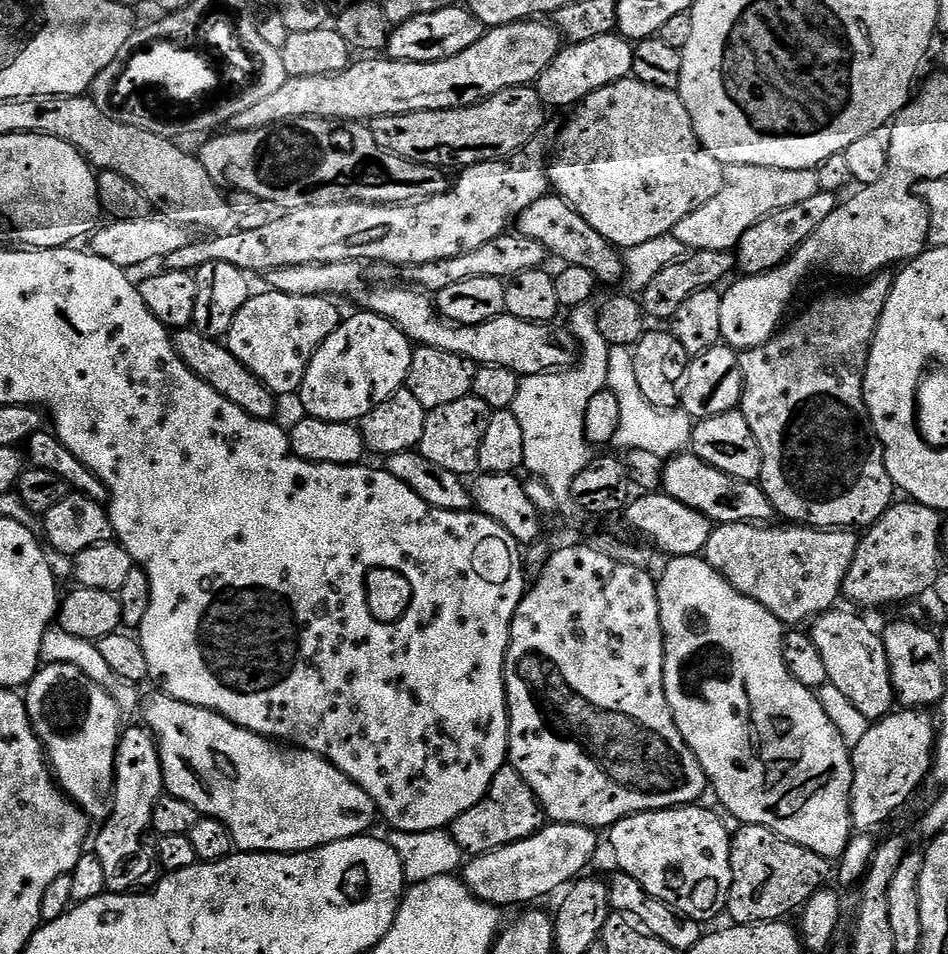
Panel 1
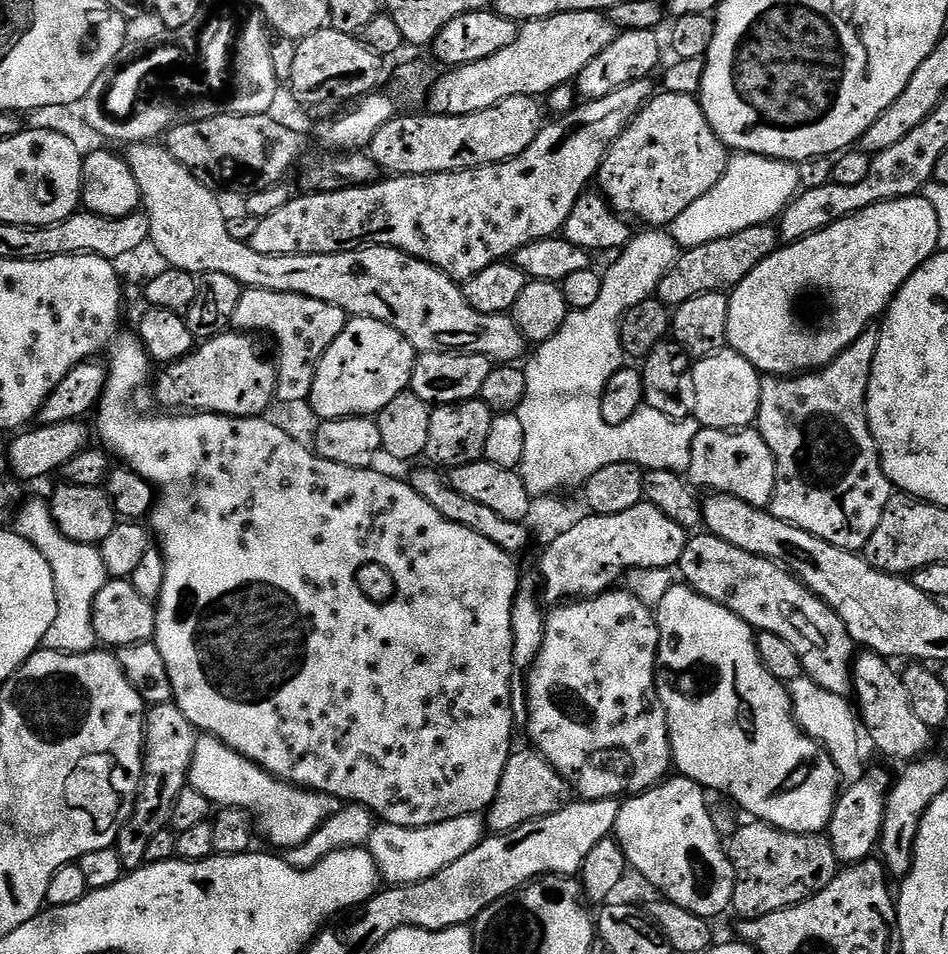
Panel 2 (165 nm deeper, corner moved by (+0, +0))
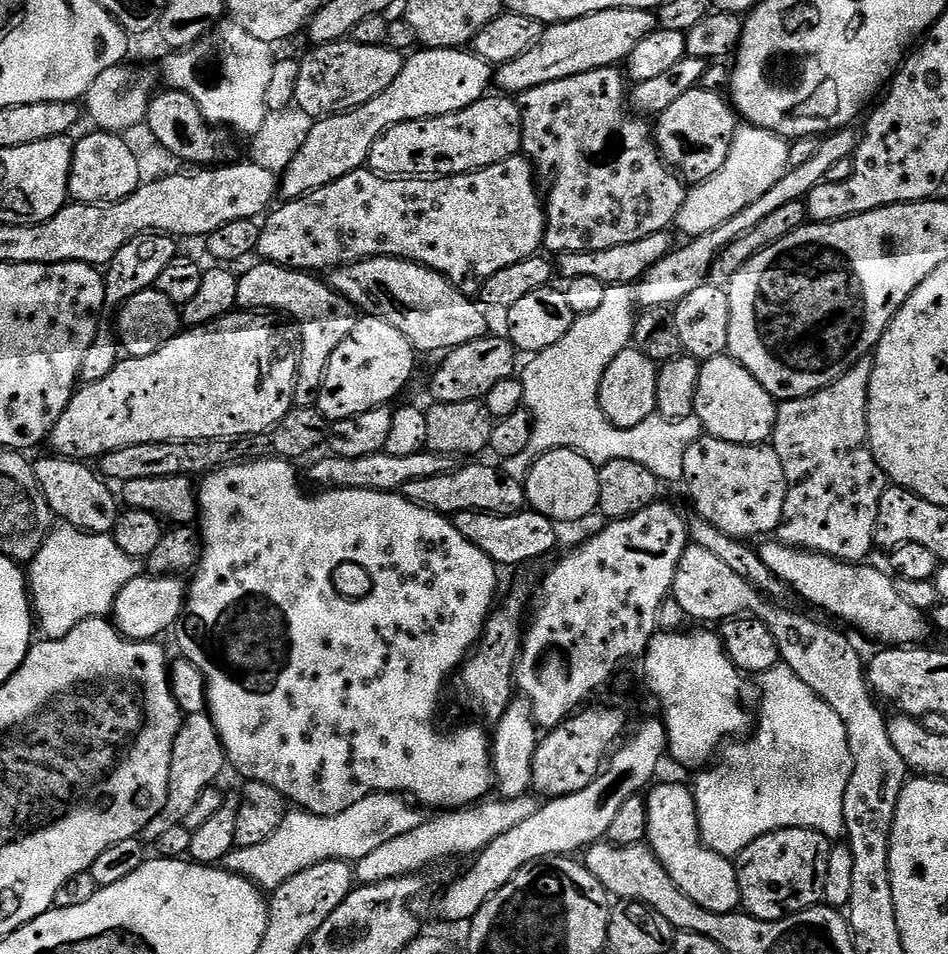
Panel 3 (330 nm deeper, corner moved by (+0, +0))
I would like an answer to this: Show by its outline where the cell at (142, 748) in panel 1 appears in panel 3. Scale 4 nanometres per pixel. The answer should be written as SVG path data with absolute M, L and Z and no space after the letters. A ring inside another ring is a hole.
M204 712L185 715L174 738L174 746L170 754L170 786L166 794L165 806L161 809L160 815L155 816L144 828L143 839L154 842L165 830L170 830L170 826L183 824L194 802L198 802L202 790L213 787L217 783L216 779L219 778L223 768L226 768L224 744L220 741L220 735L211 716Z

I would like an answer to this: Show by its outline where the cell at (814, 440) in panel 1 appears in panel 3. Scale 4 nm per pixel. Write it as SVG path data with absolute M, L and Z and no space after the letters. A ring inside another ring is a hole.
M871 359L859 360L842 378L838 378L830 386L818 390L809 396L794 398L793 400L779 401L776 410L776 425L772 431L770 447L778 454L778 462L782 462L782 470L786 474L788 489L786 490L786 502L782 510L782 522L777 526L774 533L775 539L789 544L795 548L807 548L809 552L821 552L832 556L835 560L846 560L849 562L864 562L869 559L868 555L874 552L874 541L876 538L876 523L878 522L878 502L882 498L886 487L884 471L876 464L871 446L868 445L868 391L870 390L870 378L872 377Z

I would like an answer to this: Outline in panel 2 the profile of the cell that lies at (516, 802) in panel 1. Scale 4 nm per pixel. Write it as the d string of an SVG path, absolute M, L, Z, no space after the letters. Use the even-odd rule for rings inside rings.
M531 746L513 751L506 766L502 770L502 782L498 782L498 794L494 794L494 802L486 809L486 828L489 833L499 834L518 830L518 826L526 826L526 822L534 822L538 818L546 818L550 814L558 814L567 804L573 803L574 789L568 781L550 766L550 762L541 752Z

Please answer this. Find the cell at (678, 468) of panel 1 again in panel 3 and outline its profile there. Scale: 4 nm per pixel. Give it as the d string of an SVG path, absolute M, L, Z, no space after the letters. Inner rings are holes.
M775 538L765 539L761 544L764 545L759 545L758 551L762 562L806 603L845 620L862 635L877 640L880 646L916 646L927 641L924 639L930 633L929 617L898 594L896 580L887 571L879 572L868 562L835 560L821 552L783 544Z

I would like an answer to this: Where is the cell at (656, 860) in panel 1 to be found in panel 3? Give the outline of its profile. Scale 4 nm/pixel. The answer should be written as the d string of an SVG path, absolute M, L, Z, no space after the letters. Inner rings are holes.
M660 784L647 793L648 835L646 843L662 862L666 874L674 878L674 886L698 906L711 912L726 914L741 907L736 865L729 857L710 850L700 836L696 798L691 787L684 784Z

